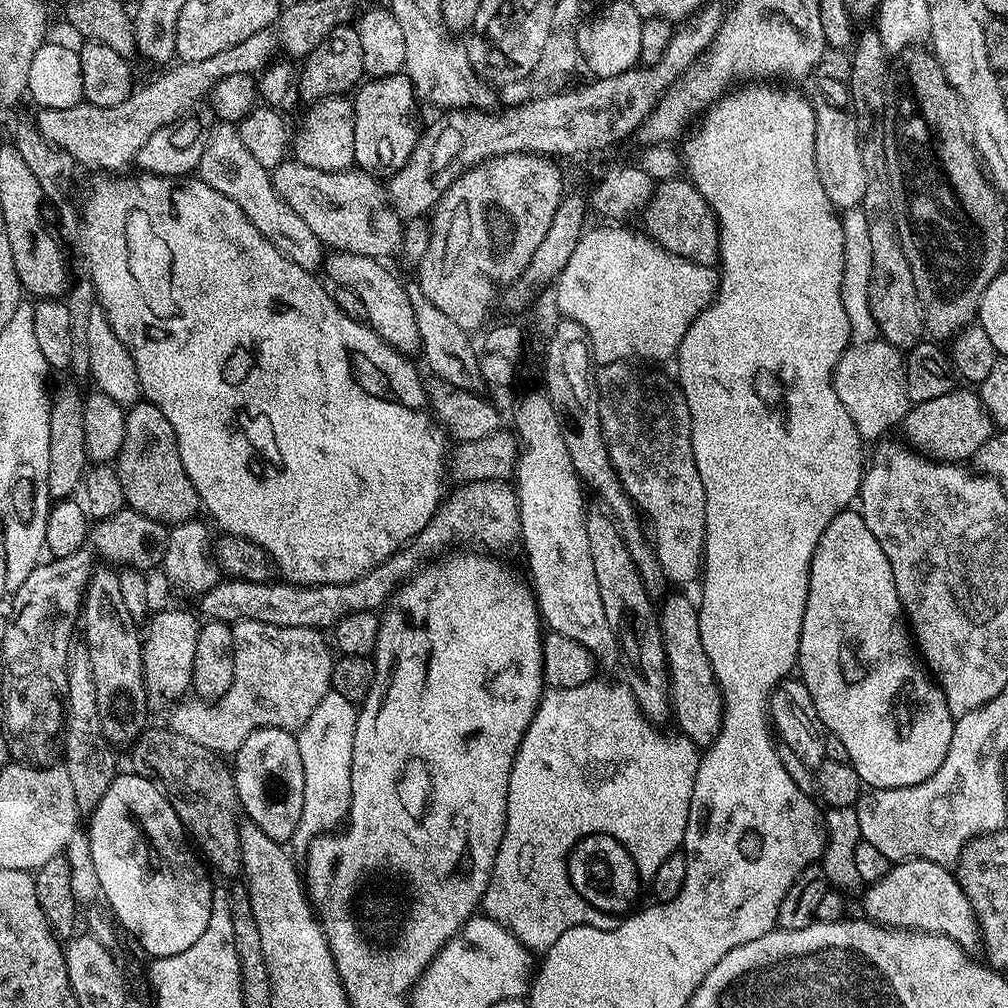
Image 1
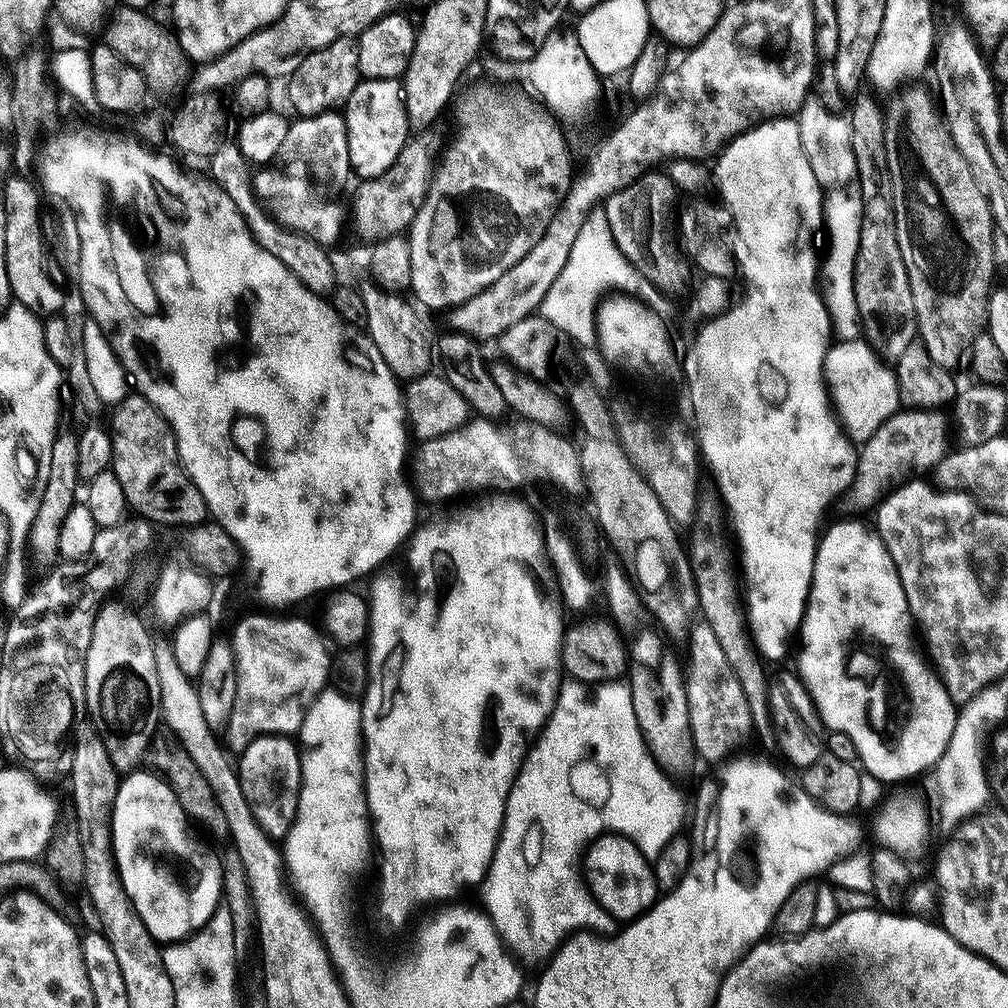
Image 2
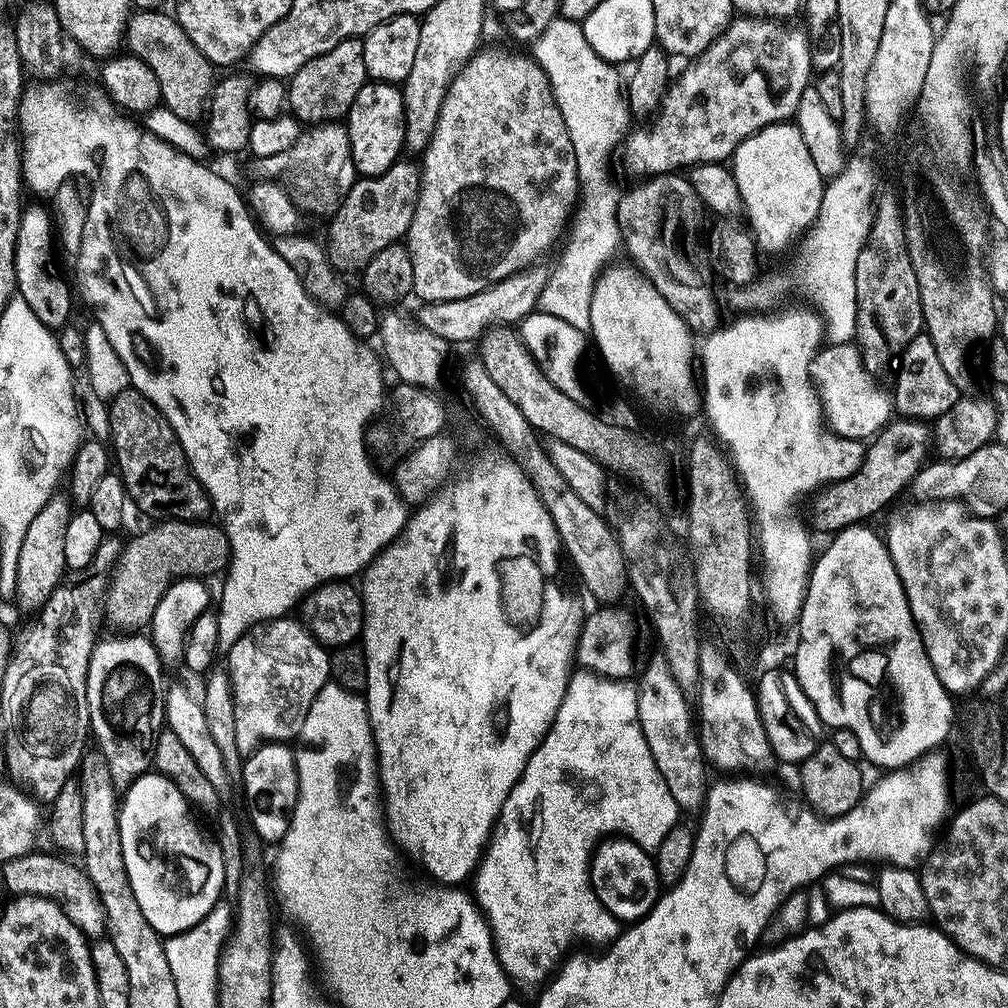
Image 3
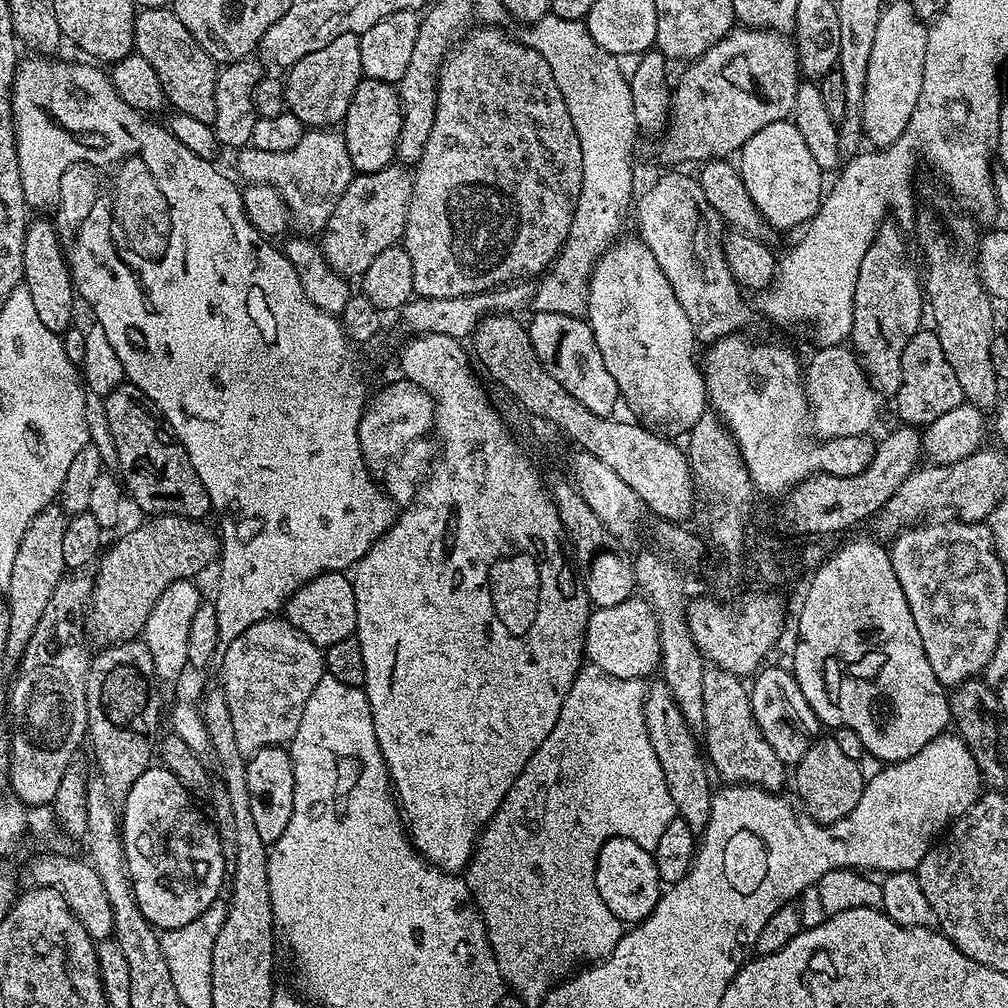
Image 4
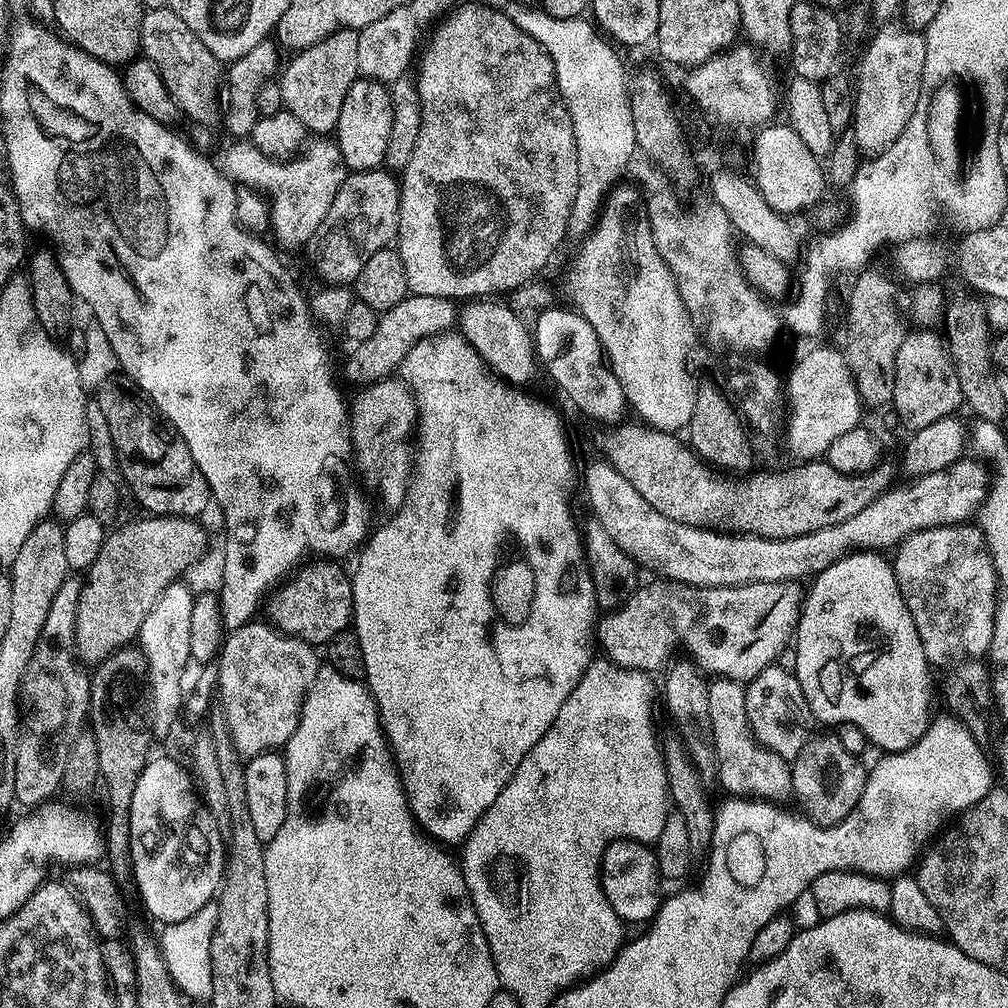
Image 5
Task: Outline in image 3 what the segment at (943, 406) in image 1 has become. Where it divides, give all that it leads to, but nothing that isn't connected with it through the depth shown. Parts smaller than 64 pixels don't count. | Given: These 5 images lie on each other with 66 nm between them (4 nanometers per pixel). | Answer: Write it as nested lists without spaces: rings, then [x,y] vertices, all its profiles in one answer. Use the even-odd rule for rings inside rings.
[[[896,418],[885,424],[875,439],[867,445],[864,460],[857,472],[850,478],[829,485],[819,493],[821,496],[820,505],[816,508],[817,526],[828,532],[827,534],[835,534],[851,524],[868,522],[875,512],[883,513],[893,503],[891,500],[907,484],[911,485],[915,481],[916,473],[929,459],[928,448],[930,452],[933,444],[933,433],[923,420]]]

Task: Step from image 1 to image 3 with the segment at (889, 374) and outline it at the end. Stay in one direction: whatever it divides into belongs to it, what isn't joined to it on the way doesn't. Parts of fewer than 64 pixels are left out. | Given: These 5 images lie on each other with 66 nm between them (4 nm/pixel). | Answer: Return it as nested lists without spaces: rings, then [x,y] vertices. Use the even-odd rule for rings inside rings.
[[[855,343],[828,344],[821,347],[812,360],[812,379],[816,385],[819,403],[824,410],[824,419],[827,427],[838,436],[844,436],[848,440],[868,442],[879,433],[885,424],[894,416],[894,400],[888,392],[875,380],[873,369],[864,362],[864,357]]]

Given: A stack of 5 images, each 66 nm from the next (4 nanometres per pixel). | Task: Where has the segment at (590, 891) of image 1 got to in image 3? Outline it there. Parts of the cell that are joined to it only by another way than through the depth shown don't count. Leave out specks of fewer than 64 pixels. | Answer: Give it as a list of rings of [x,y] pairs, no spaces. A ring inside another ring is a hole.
[[[605,838],[596,845],[588,870],[594,894],[621,922],[635,922],[655,906],[662,895],[655,859],[627,838]]]

